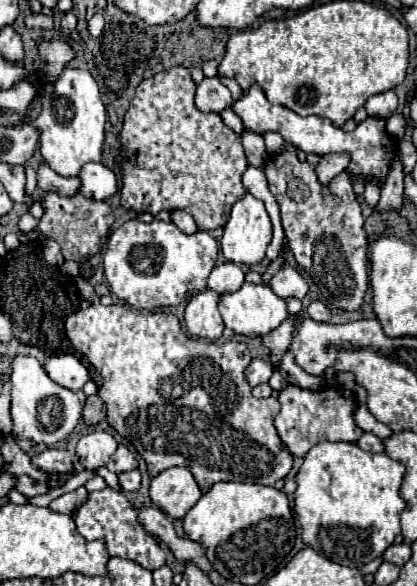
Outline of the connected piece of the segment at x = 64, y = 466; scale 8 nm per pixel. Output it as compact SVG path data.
M48 448L42 454L32 456L32 462L46 472L58 472L58 474L70 474L74 468L72 454L68 450L58 448Z

